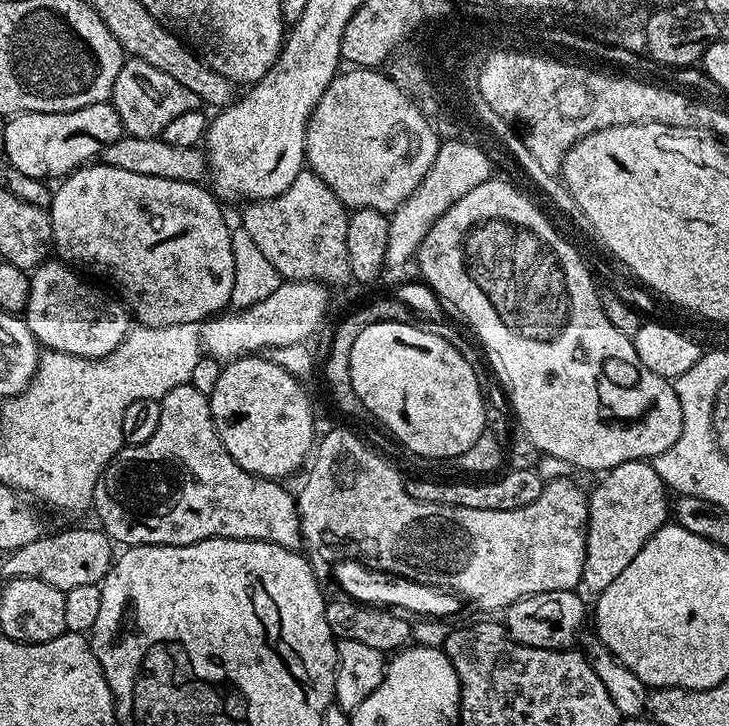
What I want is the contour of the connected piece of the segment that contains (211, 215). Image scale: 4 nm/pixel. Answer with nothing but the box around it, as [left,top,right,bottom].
[50,162,234,328]

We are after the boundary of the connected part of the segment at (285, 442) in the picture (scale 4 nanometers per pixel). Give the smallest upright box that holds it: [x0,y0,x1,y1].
[208,354,318,481]

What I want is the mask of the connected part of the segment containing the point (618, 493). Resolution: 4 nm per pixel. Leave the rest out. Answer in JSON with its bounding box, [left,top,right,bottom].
[583,460,670,594]

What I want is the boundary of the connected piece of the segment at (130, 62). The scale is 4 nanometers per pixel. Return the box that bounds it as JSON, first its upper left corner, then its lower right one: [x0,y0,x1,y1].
[110,58,202,138]

